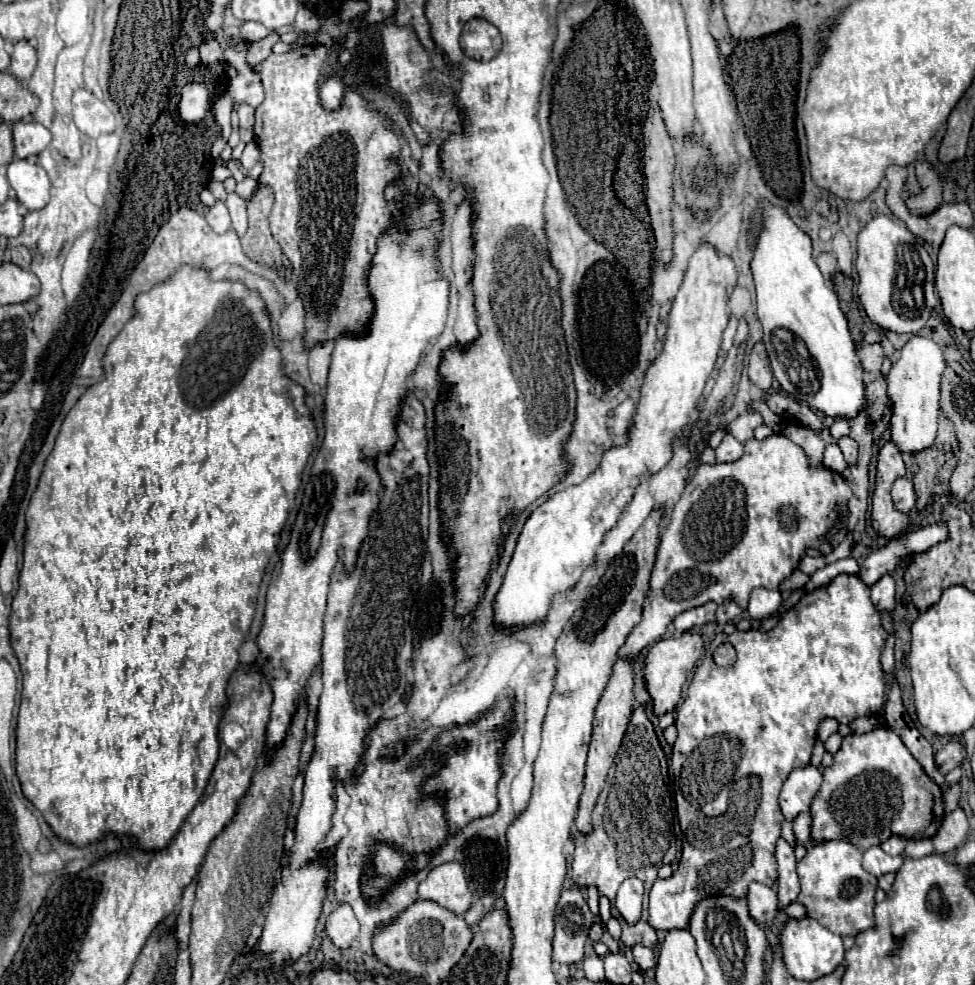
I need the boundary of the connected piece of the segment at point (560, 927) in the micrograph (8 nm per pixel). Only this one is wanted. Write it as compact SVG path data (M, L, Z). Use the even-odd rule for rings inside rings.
M579 888L563 890L555 914L553 960L559 964L581 962L587 932L593 922L595 916L589 912L583 892Z

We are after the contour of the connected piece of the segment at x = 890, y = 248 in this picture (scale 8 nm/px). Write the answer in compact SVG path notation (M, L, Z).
M875 216L861 232L857 240L857 272L859 275L859 284L857 294L861 306L865 308L867 316L871 322L875 322L883 330L891 332L919 332L925 326L925 318L905 318L893 308L893 286L897 278L897 250L903 244L917 244L917 238L909 232L907 226L901 222L889 218L889 216Z

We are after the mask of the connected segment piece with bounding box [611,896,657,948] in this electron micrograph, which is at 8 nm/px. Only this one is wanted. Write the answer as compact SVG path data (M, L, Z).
M647 896L643 898L643 914L639 918L637 924L627 924L623 920L623 916L619 914L617 908L611 908L611 914L621 920L621 926L623 926L623 934L621 934L621 942L625 944L625 948L633 948L635 944L643 944L643 946L649 946L649 948L655 948L657 946L657 934L655 934L655 928L649 926L647 922Z

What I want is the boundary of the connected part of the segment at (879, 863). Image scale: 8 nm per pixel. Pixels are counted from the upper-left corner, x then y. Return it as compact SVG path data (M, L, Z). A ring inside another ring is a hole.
M871 846L865 854L863 854L863 868L873 874L873 876L883 876L883 874L889 874L889 872L897 872L903 864L903 854L901 856L889 856L885 854L879 846Z

